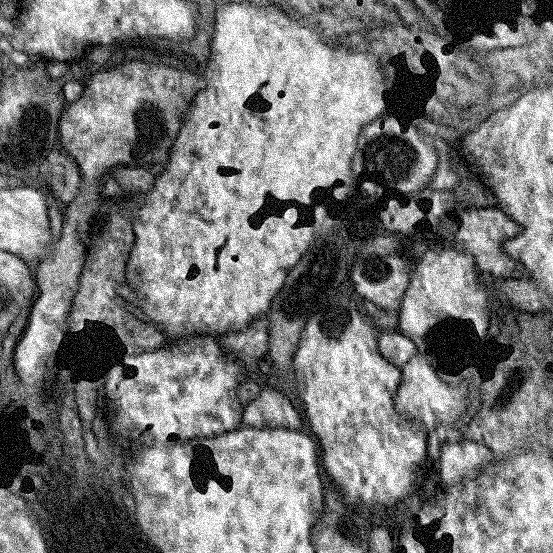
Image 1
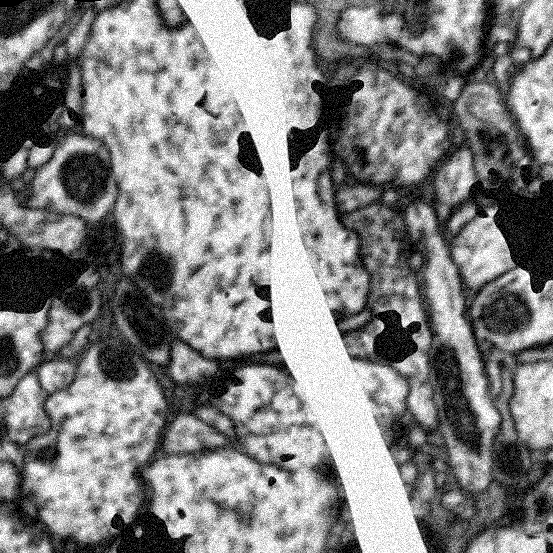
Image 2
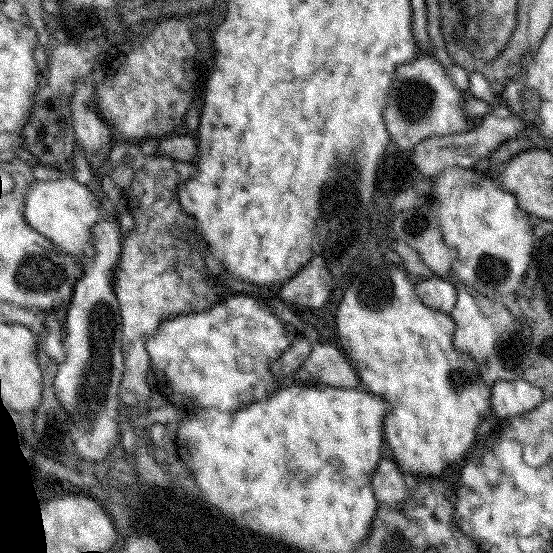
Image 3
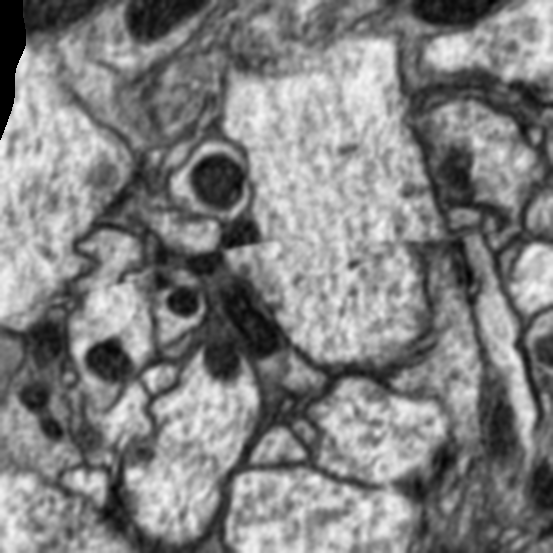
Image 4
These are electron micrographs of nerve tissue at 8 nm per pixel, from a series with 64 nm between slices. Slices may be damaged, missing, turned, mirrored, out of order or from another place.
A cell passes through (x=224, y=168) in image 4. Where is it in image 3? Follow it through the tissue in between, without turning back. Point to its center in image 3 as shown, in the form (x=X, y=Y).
(x=424, y=101)

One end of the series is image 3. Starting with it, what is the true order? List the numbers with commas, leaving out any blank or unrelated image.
3, 2, 4, 1

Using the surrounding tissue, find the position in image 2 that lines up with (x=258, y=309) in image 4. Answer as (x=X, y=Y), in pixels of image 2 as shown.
(x=149, y=306)

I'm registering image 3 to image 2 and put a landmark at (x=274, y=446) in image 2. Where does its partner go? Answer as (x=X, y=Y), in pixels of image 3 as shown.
(x=245, y=384)

